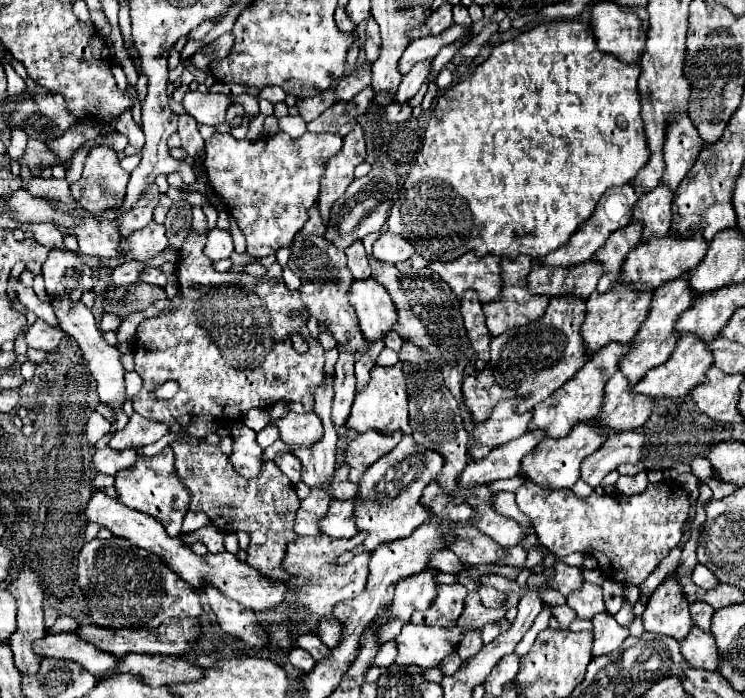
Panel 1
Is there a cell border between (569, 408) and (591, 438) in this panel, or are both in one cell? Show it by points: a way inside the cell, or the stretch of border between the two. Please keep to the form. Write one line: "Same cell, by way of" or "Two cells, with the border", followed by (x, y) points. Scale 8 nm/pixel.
Two cells, with the border (546, 437), (556, 439), (564, 438), (567, 434), (569, 434), (574, 425), (578, 425), (581, 422), (594, 420)

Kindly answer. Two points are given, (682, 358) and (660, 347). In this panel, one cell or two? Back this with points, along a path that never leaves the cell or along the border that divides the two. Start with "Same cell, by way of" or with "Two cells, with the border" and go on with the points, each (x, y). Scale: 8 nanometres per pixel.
Two cells, with the border (633, 385), (637, 385), (637, 382), (640, 382), (650, 369), (661, 366), (661, 364), (665, 364), (669, 360), (670, 355), (673, 355), (679, 336)

